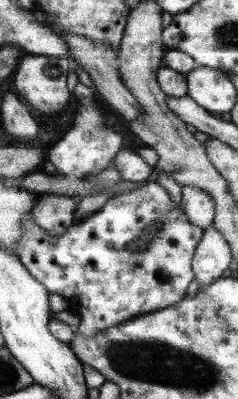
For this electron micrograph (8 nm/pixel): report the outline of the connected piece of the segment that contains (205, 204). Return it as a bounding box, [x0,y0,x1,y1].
[182,185,215,229]

